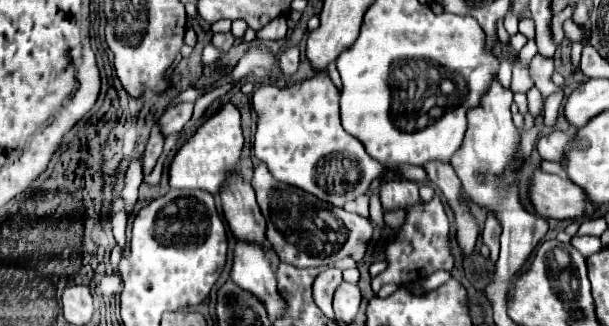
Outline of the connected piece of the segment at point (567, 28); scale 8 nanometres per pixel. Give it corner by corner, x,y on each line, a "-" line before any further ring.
564,21
564,33
566,33
566,37
568,39
574,39
574,41
578,41
578,39
582,39
582,37
588,37
590,39
590,31
584,31
580,25
576,25
574,21

